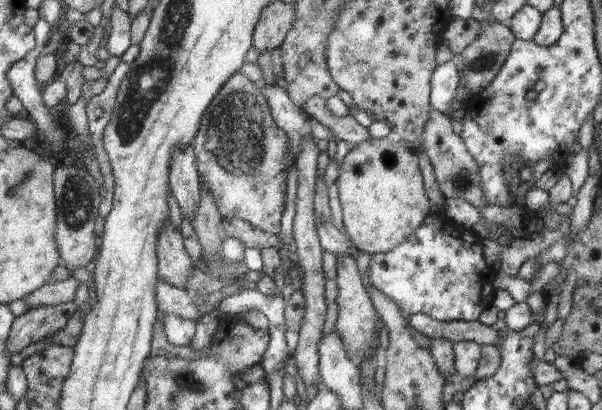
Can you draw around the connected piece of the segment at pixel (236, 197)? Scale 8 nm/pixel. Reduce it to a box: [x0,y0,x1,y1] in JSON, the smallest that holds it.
[192,70,288,234]

